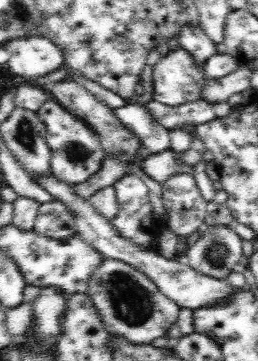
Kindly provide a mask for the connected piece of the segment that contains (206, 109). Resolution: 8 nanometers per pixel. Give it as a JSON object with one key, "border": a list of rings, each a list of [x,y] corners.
{"border":[[[201,98],[180,106],[168,106],[153,99],[147,102],[145,107],[156,122],[169,130],[182,125],[201,125],[216,118],[212,104]]]}

